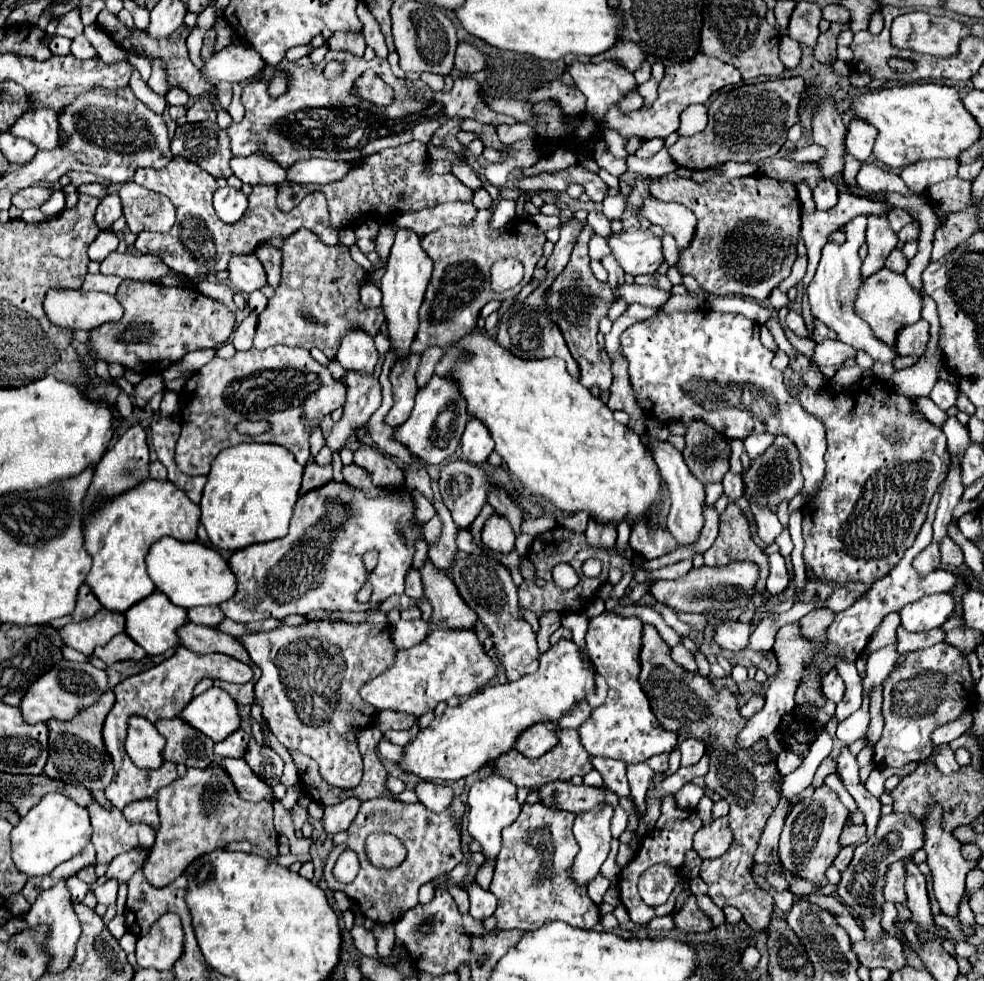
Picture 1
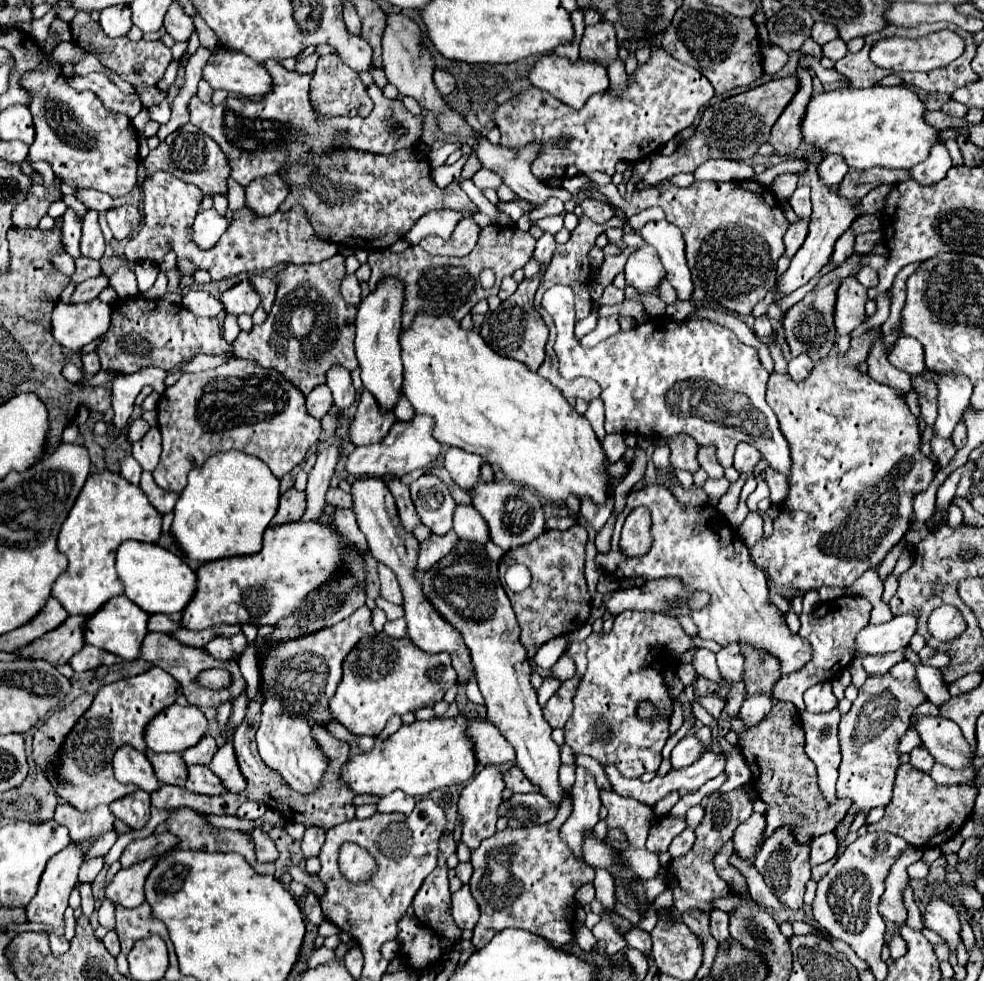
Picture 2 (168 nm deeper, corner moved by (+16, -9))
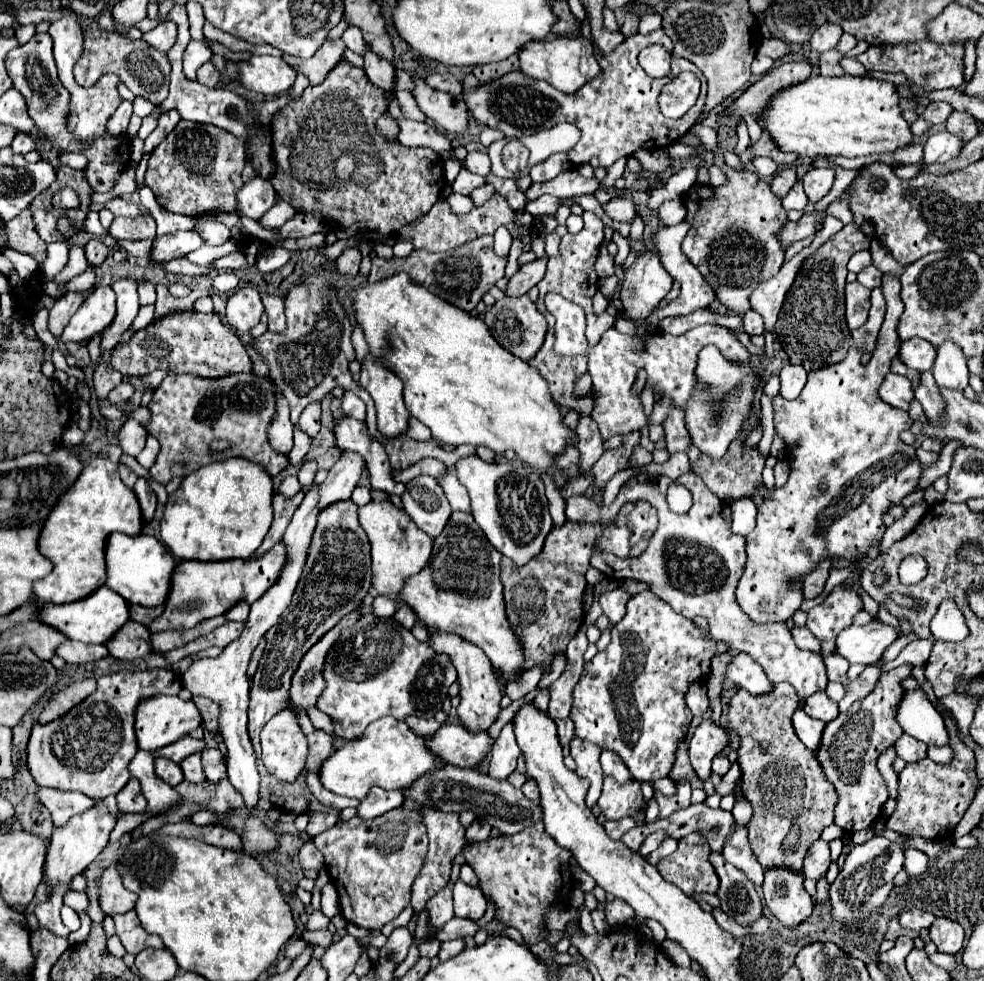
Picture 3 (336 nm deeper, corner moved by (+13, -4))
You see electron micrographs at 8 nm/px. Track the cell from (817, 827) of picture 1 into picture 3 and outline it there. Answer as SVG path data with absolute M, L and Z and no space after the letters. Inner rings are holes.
M787 868L765 872L763 900L785 928L799 926L813 912L813 900L803 888L803 876Z

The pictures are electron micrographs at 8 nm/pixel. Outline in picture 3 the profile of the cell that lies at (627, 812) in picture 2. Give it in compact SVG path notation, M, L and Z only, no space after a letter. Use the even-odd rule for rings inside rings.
M603 778L603 790L597 804L607 820L633 816L639 824L643 824L645 814L639 810L643 802L641 784L637 780L627 782L627 786L619 786L619 782L615 782L613 778Z

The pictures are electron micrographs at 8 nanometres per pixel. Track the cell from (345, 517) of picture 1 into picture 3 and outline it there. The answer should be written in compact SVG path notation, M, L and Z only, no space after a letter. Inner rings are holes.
M279 542L259 560L223 560L223 562L179 562L171 574L171 590L165 600L165 610L159 618L147 624L149 632L163 630L185 630L199 622L221 616L233 608L239 600L253 604L263 592L275 584L285 564L285 546Z

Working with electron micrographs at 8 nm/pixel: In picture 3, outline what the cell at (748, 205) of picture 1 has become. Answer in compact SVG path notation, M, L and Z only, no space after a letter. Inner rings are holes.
M721 152L715 154L715 166L725 170L729 182L725 186L711 188L711 198L693 198L693 192L709 186L691 188L685 194L685 222L691 230L687 232L681 250L717 292L719 302L733 312L745 314L749 310L749 294L755 286L775 276L783 264L785 254L779 246L777 232L787 222L787 212L783 210L781 200L771 192L771 186L757 174L737 172L725 166Z

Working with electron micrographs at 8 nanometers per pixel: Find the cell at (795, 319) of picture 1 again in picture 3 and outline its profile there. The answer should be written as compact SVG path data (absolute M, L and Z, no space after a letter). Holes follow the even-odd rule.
M749 310L743 314L743 330L753 336L753 334L763 334L763 318L755 310Z

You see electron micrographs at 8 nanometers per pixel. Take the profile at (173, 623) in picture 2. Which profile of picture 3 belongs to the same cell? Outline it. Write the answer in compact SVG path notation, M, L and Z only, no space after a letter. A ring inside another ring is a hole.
M131 604L131 620L137 620L141 624L149 624L151 618L157 618L157 614L163 612L163 606L157 606L157 608L145 608L145 606L137 606L137 604Z

